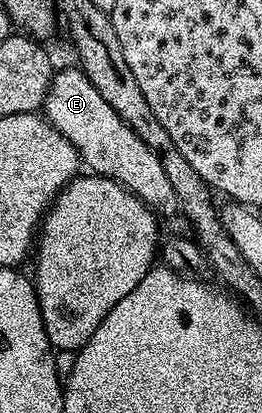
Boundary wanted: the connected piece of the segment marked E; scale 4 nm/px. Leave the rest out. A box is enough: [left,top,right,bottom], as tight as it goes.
[42,67,181,217]

